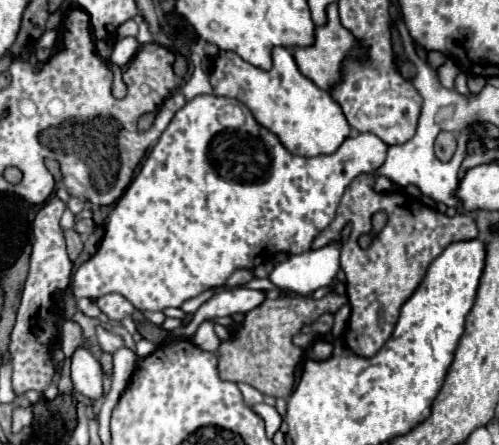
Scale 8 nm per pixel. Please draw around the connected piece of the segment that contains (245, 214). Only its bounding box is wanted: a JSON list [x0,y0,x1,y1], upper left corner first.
[72,94,388,310]

